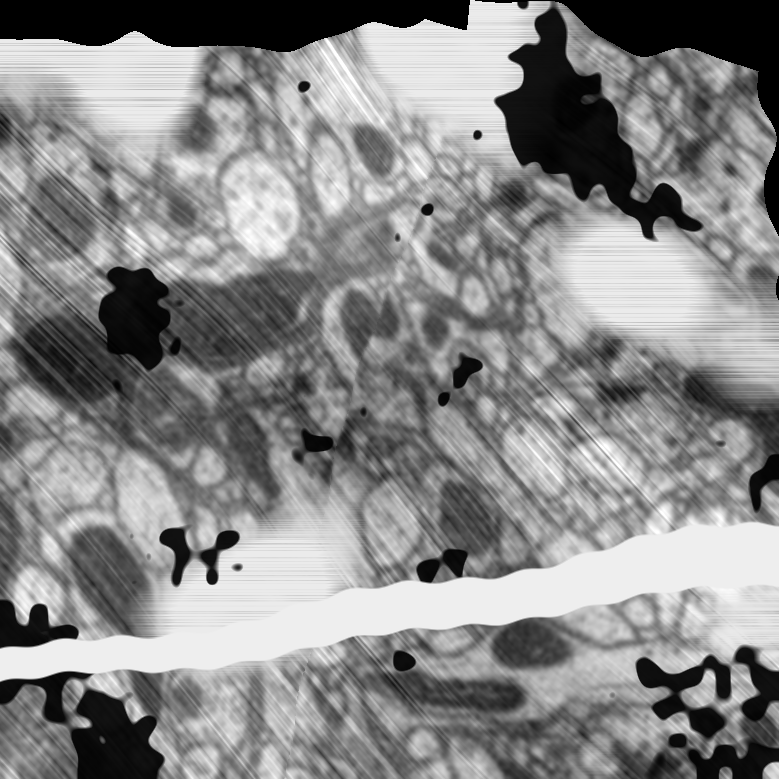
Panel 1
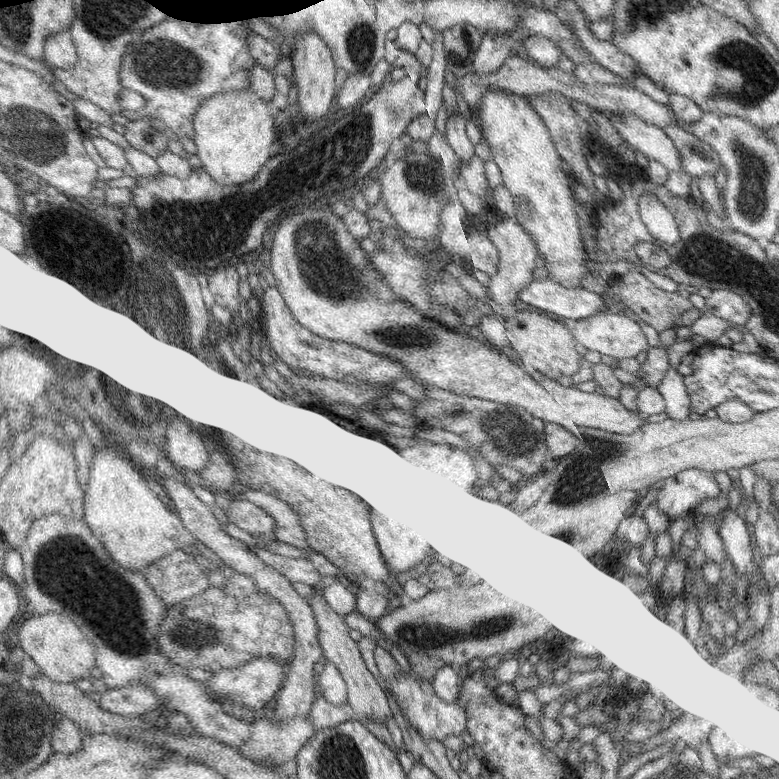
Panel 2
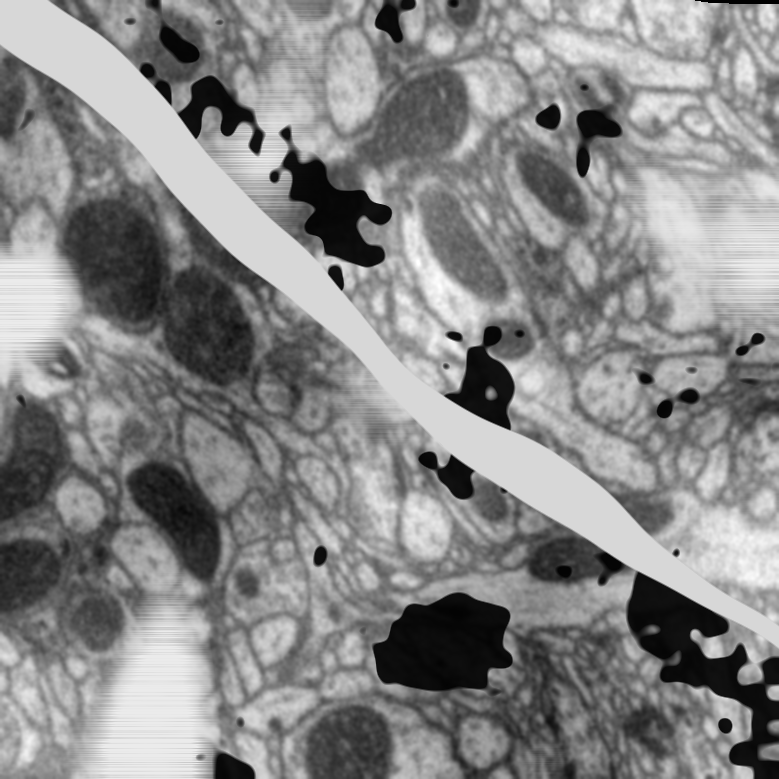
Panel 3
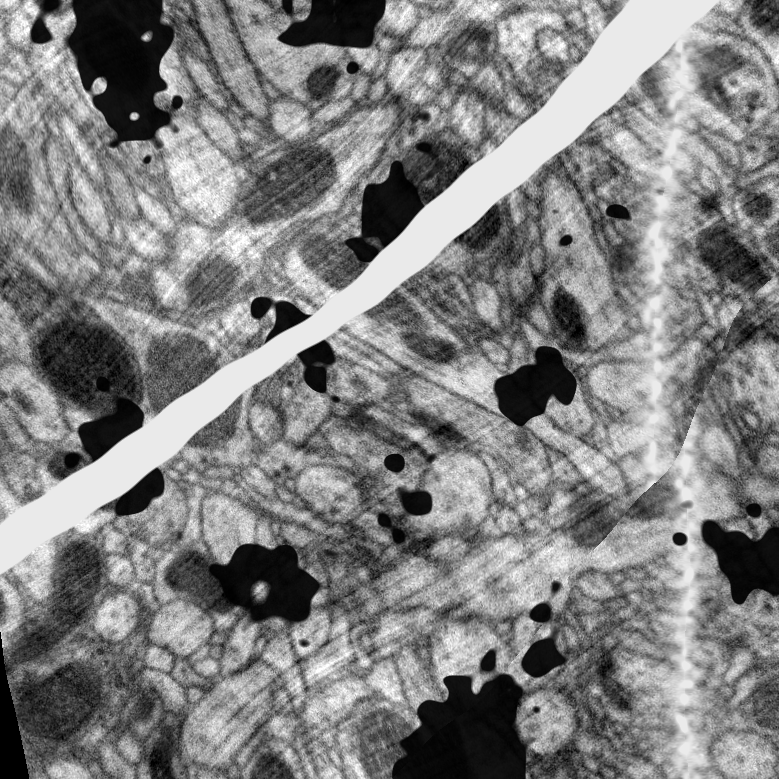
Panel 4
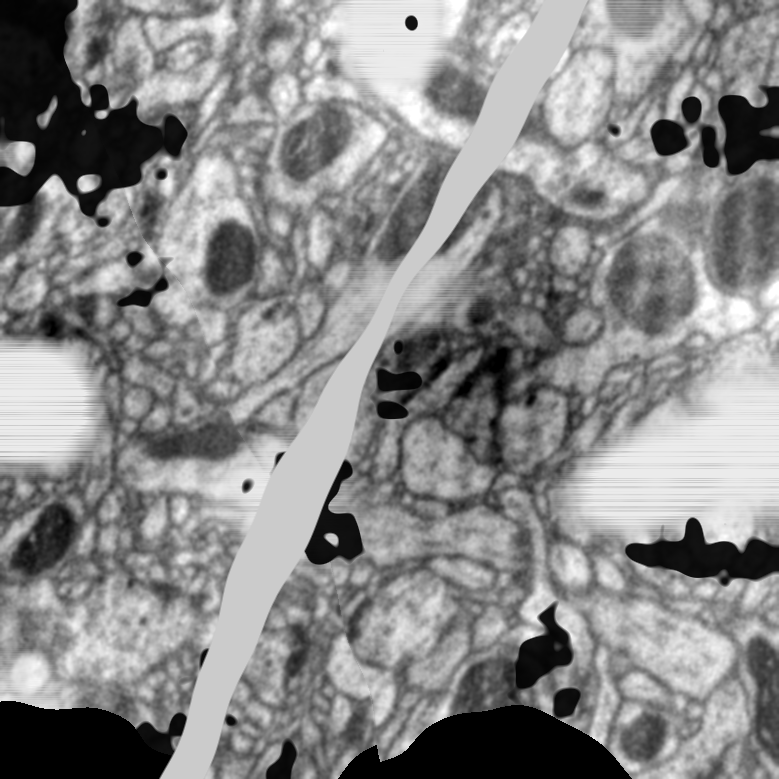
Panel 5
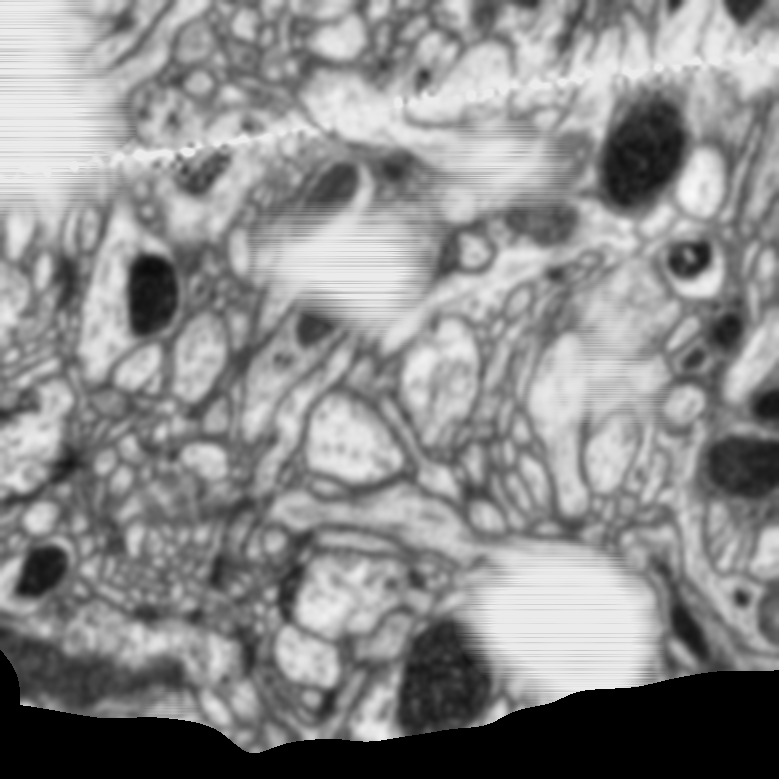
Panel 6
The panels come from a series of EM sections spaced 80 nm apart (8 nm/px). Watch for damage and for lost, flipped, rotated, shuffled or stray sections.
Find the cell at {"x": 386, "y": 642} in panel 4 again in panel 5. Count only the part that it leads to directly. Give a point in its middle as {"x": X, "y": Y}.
{"x": 474, "y": 577}

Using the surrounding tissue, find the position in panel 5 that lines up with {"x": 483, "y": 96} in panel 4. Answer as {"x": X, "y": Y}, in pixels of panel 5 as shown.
{"x": 268, "y": 94}

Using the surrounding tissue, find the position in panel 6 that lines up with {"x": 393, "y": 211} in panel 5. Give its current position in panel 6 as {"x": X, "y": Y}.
{"x": 304, "y": 197}

